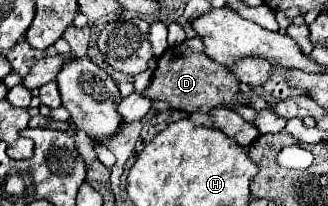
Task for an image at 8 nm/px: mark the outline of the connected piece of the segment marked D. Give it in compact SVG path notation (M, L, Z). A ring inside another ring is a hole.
M199 37L185 39L183 43L169 47L157 61L157 69L153 73L151 85L143 91L145 97L157 103L165 103L171 109L179 109L185 113L205 113L209 115L217 107L235 109L245 107L239 101L239 79L229 73L229 69L213 63L203 49L203 41Z

